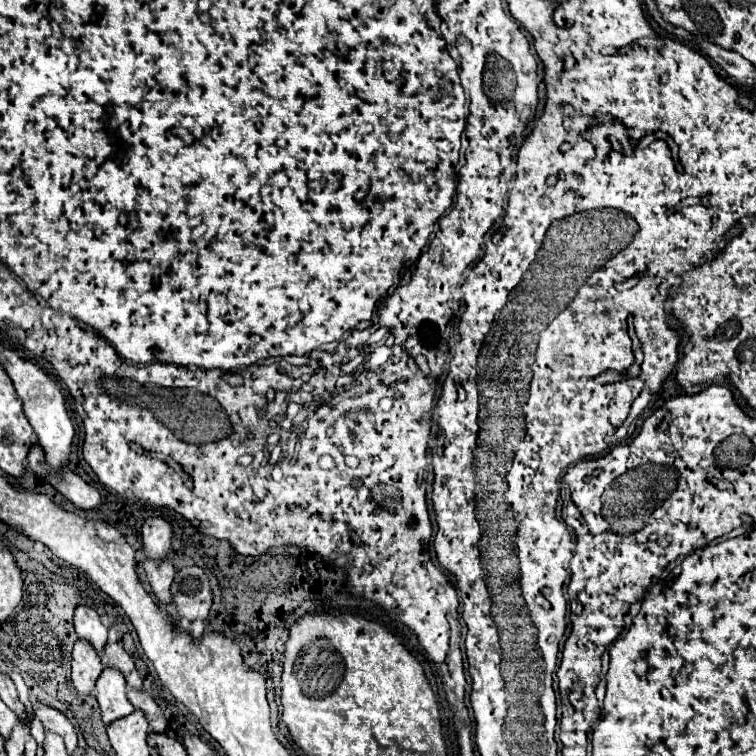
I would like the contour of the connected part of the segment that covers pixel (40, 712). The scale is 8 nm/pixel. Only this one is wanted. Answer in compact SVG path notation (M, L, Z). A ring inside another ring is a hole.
M32 696L32 706L34 706L34 714L42 720L44 726L48 726L52 732L56 734L62 734L64 742L66 742L66 750L72 754L76 744L78 744L78 736L76 736L76 730L72 726L72 722L60 712L60 710L54 710L54 708L48 708L48 706L40 706L36 704L36 698Z

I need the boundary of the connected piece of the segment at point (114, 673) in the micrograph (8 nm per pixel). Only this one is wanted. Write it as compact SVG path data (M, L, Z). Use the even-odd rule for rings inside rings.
M104 668L96 682L96 698L100 704L104 724L124 718L134 712L134 706L126 698L126 680L116 668Z

